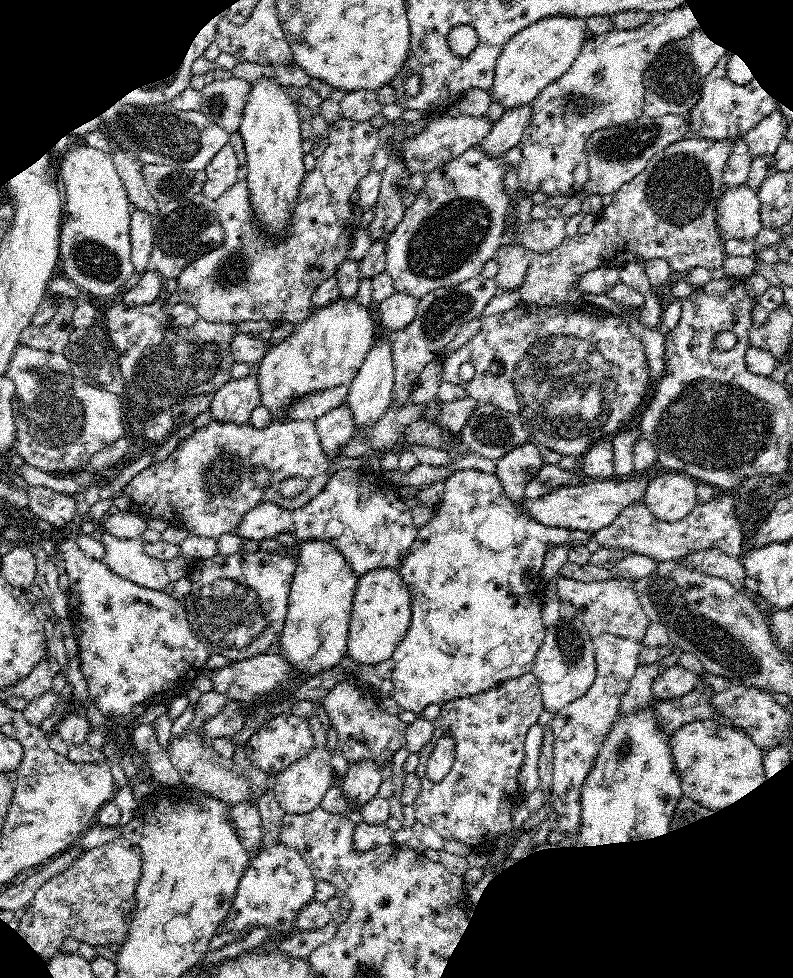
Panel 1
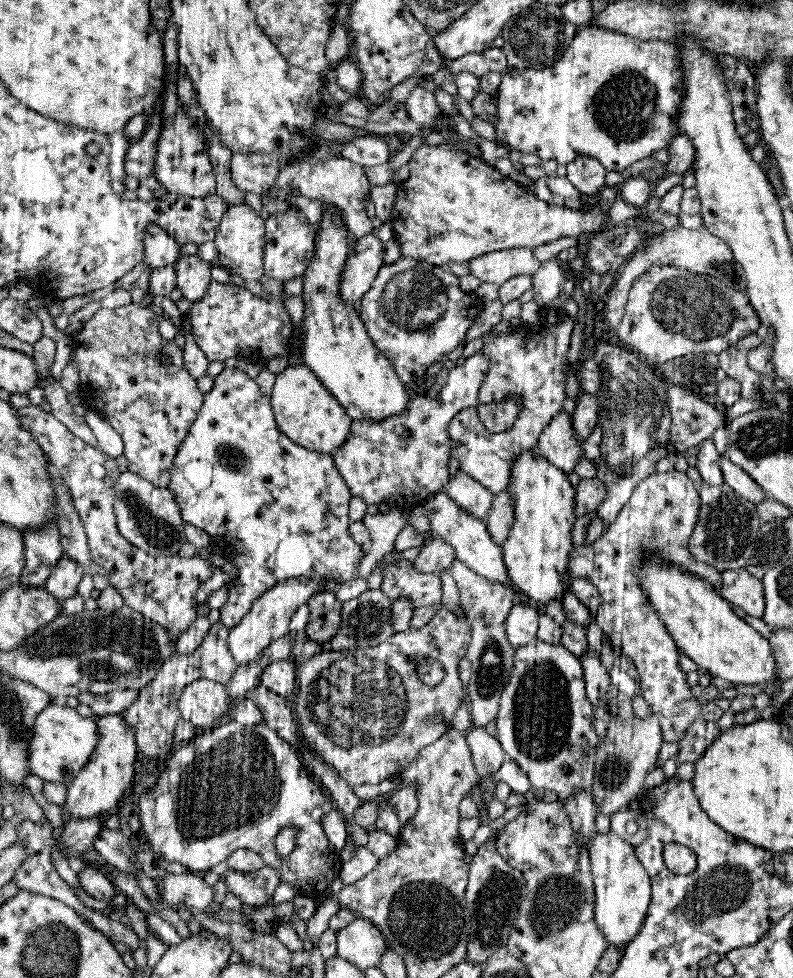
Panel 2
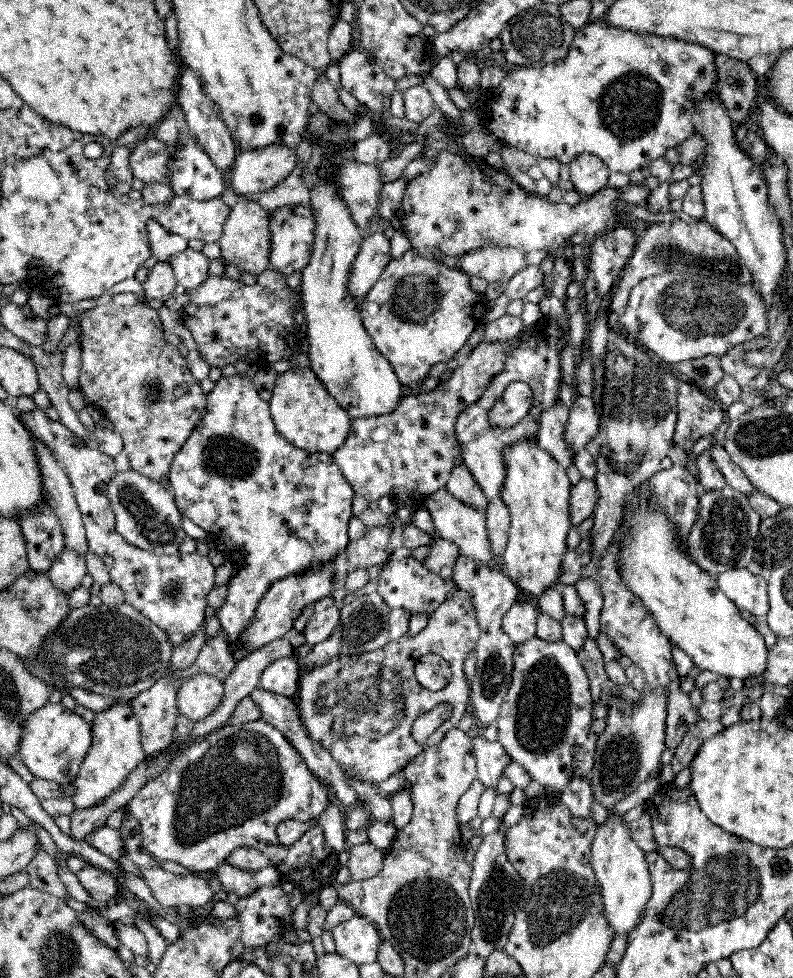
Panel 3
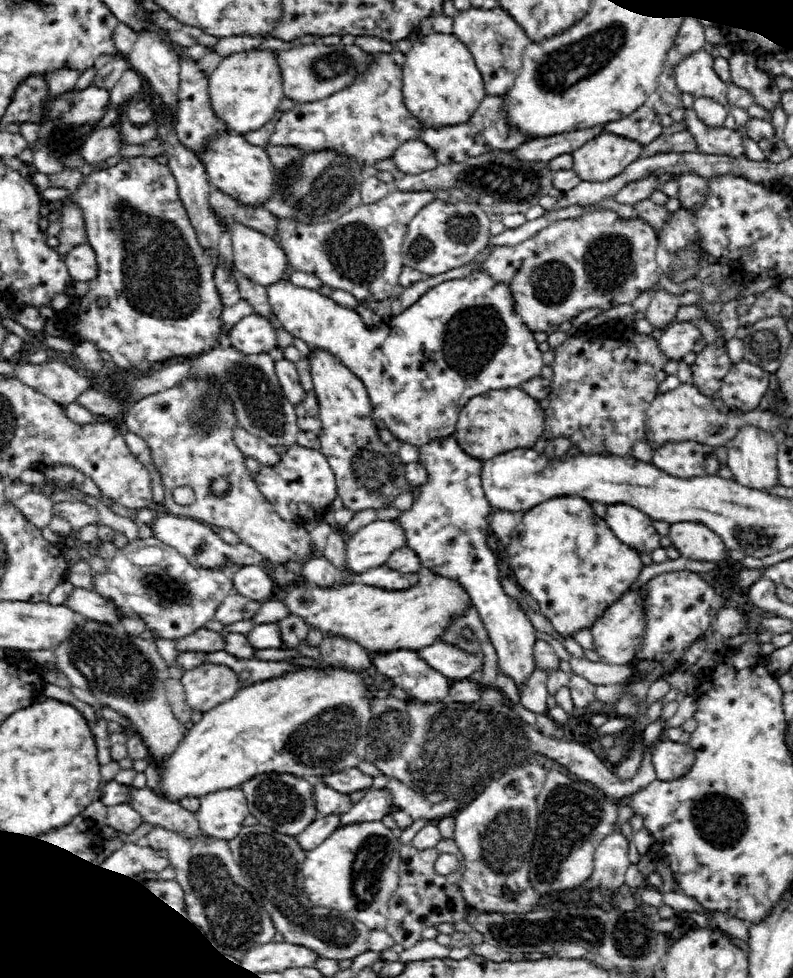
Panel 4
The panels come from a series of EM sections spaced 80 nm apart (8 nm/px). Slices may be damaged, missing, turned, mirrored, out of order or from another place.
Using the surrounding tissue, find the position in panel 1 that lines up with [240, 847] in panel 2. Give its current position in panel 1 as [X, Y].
[748, 374]

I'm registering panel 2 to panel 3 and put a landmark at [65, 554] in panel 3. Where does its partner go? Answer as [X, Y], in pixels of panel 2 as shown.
[65, 554]

